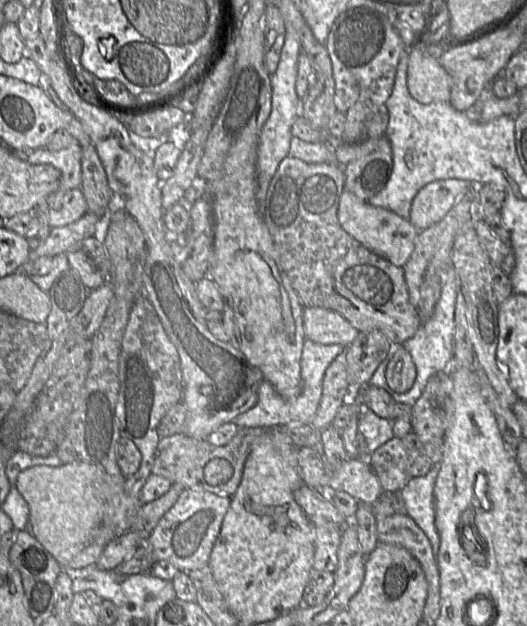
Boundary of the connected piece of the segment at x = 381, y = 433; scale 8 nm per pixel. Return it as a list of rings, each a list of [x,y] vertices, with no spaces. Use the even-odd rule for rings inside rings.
[[[361,404],[358,429],[365,437],[370,454],[372,454],[381,445],[395,437],[392,421],[393,420],[388,418],[379,417],[372,410]]]

